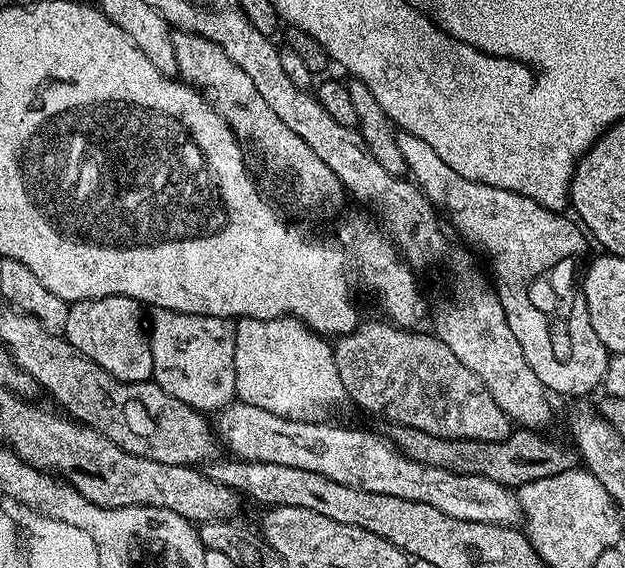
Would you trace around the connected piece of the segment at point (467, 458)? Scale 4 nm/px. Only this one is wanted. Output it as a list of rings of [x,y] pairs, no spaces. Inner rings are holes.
[[[395,425],[392,441],[406,458],[425,466],[444,468],[444,472],[456,472],[464,476],[484,476],[484,480],[496,480],[501,486],[517,488],[532,480],[544,480],[544,476],[556,476],[576,466],[573,449],[561,446],[554,438],[545,438],[545,433],[525,428],[515,429],[499,442],[472,440],[471,438],[443,438],[437,434],[420,432],[411,426]]]

